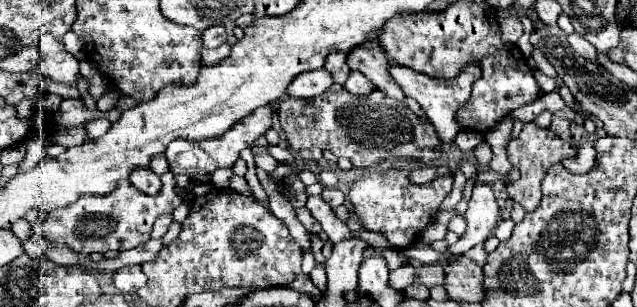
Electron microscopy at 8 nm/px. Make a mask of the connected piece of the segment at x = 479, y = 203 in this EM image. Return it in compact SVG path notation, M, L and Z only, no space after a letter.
M484 181L474 183L472 199L468 201L468 211L464 217L468 221L468 229L456 245L448 247L450 253L466 253L474 245L484 243L494 233L498 221L498 205L488 183Z

